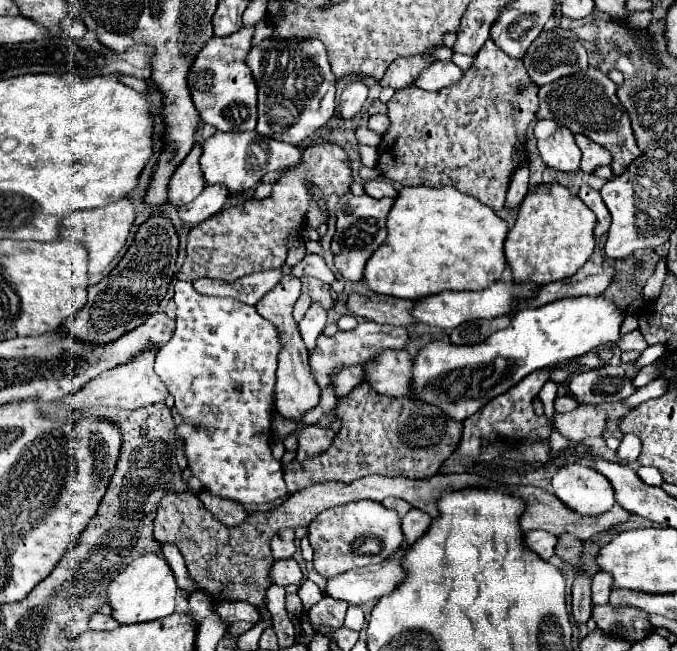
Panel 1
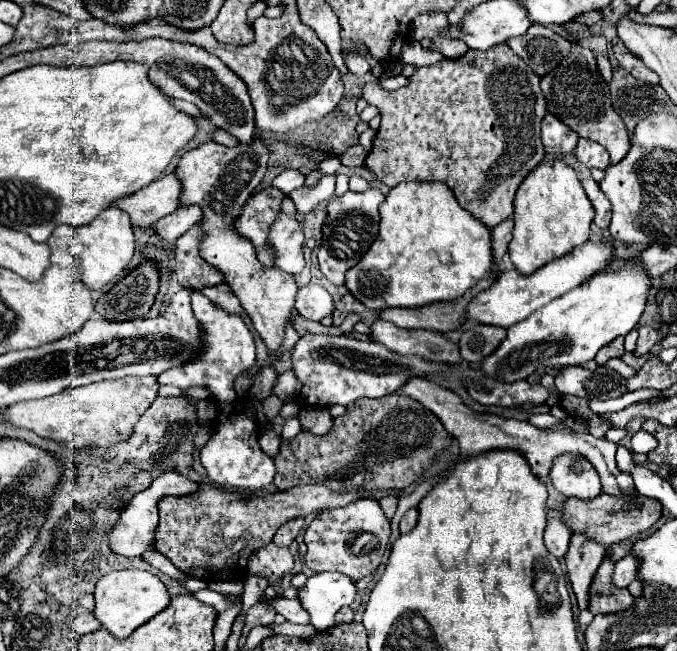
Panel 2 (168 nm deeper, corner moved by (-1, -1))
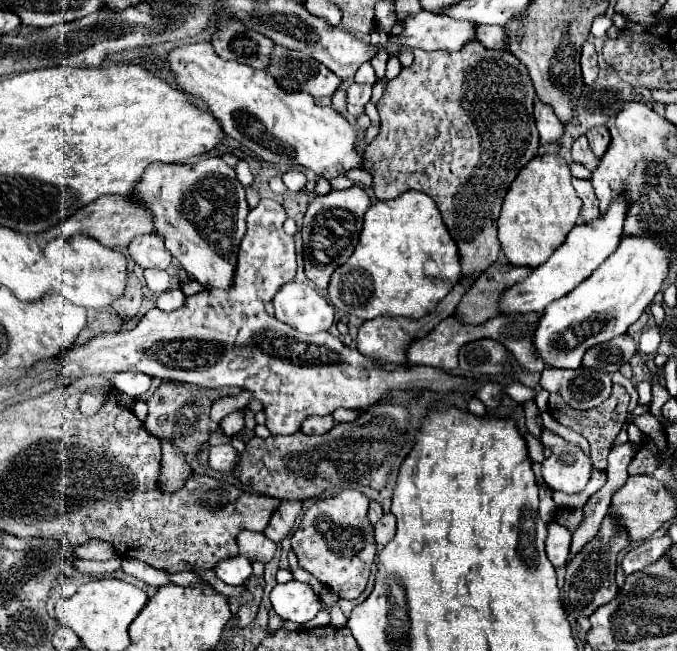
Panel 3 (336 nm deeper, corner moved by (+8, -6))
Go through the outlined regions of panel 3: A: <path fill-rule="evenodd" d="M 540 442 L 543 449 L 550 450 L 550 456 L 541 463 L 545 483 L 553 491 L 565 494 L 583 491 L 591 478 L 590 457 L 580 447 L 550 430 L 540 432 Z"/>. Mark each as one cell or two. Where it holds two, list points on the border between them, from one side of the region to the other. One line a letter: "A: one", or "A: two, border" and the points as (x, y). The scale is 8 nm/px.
A: one

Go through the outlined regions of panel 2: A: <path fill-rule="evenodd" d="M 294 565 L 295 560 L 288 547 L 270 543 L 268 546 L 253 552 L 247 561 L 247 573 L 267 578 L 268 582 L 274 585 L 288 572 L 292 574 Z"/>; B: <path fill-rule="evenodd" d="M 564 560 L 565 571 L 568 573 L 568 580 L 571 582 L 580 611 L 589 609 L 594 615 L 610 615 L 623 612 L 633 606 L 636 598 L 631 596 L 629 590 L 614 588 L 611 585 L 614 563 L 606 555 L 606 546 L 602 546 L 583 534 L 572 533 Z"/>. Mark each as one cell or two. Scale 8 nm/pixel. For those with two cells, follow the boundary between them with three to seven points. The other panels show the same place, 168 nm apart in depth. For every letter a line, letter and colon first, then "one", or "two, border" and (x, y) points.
A: one
B: two, border (606, 556), (598, 566), (590, 583), (588, 608)

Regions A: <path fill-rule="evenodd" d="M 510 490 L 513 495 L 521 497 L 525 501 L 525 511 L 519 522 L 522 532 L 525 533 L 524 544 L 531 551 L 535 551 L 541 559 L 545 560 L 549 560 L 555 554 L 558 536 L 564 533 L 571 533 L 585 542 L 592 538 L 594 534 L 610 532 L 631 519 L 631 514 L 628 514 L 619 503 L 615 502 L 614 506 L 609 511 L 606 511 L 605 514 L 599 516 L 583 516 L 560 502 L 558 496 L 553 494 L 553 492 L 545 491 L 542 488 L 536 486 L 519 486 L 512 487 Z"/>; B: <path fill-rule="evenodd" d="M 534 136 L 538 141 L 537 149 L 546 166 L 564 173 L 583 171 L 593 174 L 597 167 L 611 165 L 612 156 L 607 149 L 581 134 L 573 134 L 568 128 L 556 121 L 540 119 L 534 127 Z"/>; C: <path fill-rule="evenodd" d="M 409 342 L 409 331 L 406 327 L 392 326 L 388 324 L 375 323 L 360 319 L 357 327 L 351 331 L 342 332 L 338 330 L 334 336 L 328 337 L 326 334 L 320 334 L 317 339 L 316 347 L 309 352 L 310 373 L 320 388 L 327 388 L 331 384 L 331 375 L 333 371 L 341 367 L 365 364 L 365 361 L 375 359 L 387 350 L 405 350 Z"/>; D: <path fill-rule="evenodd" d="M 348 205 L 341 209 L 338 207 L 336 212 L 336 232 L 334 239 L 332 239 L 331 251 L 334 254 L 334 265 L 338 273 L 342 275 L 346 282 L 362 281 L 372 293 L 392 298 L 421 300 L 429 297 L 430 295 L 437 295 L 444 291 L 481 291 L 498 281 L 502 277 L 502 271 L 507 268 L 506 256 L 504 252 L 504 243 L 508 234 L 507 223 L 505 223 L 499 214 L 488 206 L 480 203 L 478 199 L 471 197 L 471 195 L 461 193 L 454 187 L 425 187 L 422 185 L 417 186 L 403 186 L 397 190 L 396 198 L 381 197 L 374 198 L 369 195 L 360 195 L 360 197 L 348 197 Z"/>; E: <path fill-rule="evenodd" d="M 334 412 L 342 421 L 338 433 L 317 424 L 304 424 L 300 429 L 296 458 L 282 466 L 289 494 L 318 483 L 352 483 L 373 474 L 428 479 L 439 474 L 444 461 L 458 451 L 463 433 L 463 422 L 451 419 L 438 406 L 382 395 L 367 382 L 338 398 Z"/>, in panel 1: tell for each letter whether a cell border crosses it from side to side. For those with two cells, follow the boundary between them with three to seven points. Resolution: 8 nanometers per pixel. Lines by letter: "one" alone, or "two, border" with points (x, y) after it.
A: two, border (525, 533), (533, 529), (542, 529), (552, 532), (557, 536)
B: two, border (575, 134), (574, 142), (581, 153), (579, 169)
C: one
D: two, border (394, 198), (386, 217), (386, 236), (363, 266), (361, 280)
E: two, border (335, 433), (326, 450), (308, 456), (302, 461), (294, 458)

